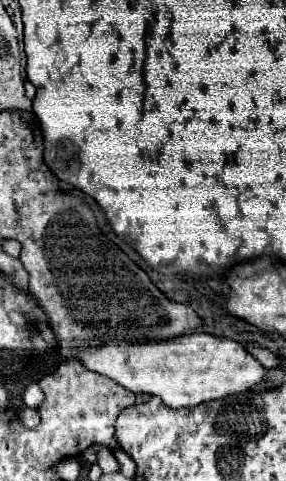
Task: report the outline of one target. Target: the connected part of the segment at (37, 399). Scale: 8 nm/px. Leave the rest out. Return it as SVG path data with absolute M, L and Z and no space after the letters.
M30 384L24 392L24 404L30 408L30 410L38 410L44 402L44 392L38 384Z

